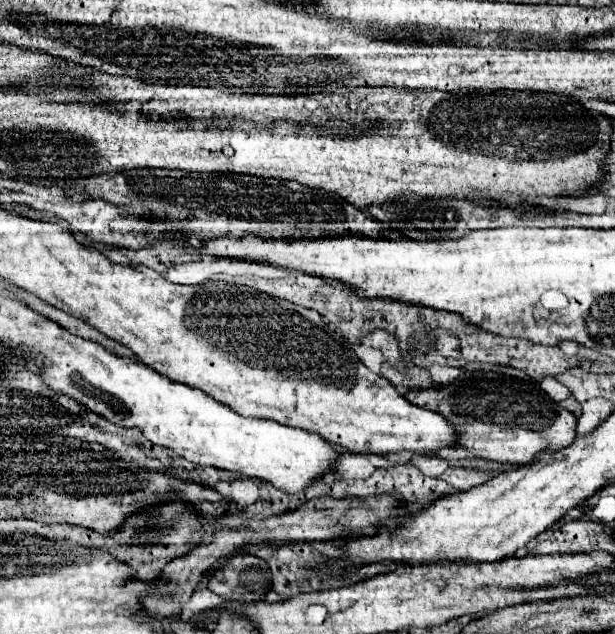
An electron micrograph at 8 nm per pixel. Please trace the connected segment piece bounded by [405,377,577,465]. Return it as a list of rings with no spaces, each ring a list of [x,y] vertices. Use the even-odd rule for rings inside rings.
[[[509,377],[509,397],[493,399],[493,395],[473,395],[467,401],[459,405],[459,411],[453,403],[447,403],[447,387],[443,389],[417,389],[405,393],[405,397],[419,405],[429,407],[431,411],[441,413],[443,417],[449,417],[453,425],[457,425],[457,431],[461,431],[461,447],[475,449],[481,453],[483,459],[499,461],[499,463],[517,463],[527,465],[537,459],[537,455],[545,449],[557,451],[559,447],[571,445],[575,441],[575,427],[577,417],[563,409],[559,403],[551,401],[547,393],[539,391],[537,383],[521,381]],[[467,407],[467,411],[465,411]]]

